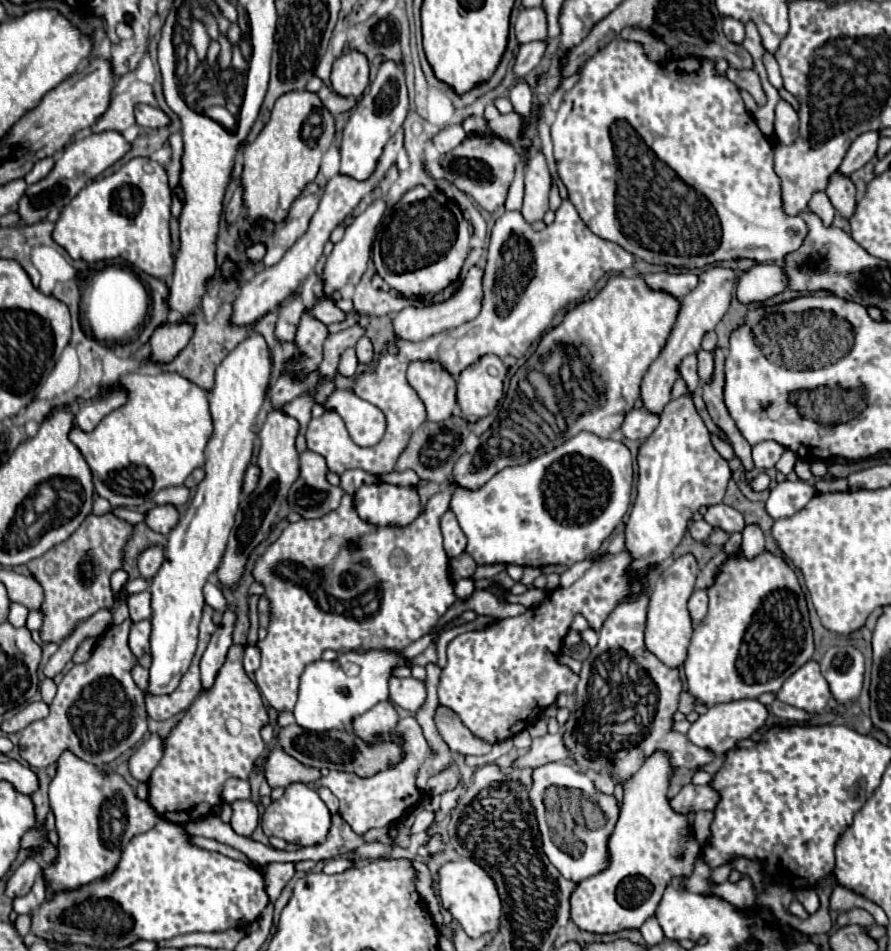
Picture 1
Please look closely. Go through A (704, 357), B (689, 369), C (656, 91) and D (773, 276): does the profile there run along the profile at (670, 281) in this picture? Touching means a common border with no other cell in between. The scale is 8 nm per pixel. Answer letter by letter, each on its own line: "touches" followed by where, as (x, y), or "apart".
A: apart
B: apart
C: touches (685, 270)
D: apart

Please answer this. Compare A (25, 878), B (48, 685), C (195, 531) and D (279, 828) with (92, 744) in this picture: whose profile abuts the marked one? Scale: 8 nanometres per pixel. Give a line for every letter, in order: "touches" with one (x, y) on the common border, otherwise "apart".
A: apart
B: touches (54, 695)
C: touches (150, 661)
D: apart

